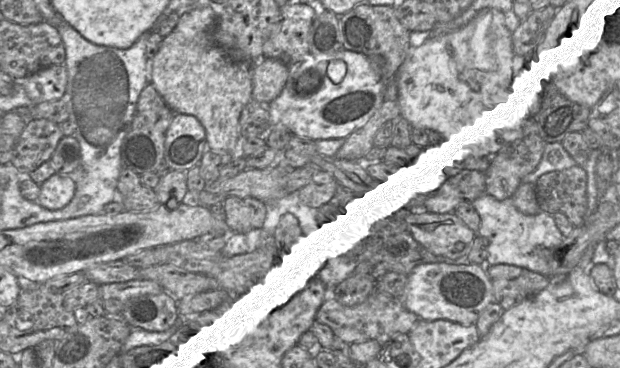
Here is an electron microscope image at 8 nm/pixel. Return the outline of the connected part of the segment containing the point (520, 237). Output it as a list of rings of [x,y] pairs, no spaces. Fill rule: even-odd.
[[[486,191],[474,199],[472,204],[480,217],[476,234],[488,240],[485,265],[516,265],[548,277],[567,275],[570,272],[560,265],[556,257],[564,236],[552,214],[541,210],[535,215],[526,215],[514,206],[511,197],[498,200]]]

